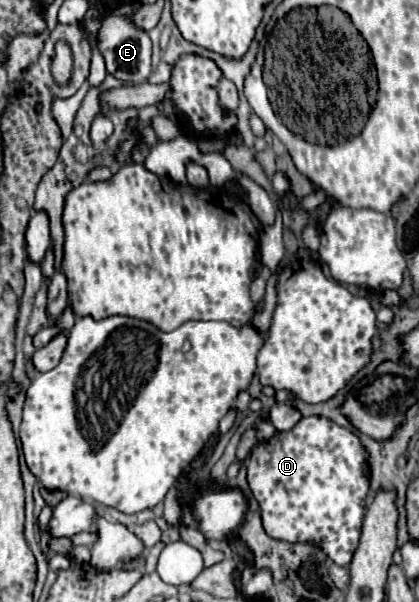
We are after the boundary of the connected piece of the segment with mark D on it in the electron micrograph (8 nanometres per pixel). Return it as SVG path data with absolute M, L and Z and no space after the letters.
M322 416L302 418L292 430L276 432L270 440L258 442L248 456L248 486L260 504L264 530L278 540L312 542L332 562L342 566L342 552L354 552L356 542L360 540L366 494L370 490L366 464L368 454L358 436L352 430L342 428Z

